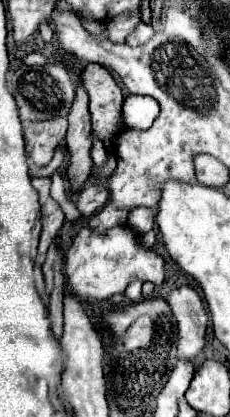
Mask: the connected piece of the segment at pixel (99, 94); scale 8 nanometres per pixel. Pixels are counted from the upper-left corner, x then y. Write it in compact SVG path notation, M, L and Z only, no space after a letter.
M88 64L82 70L82 84L90 98L92 134L102 140L110 152L118 142L118 132L122 130L122 90L118 88L112 74L98 64Z

